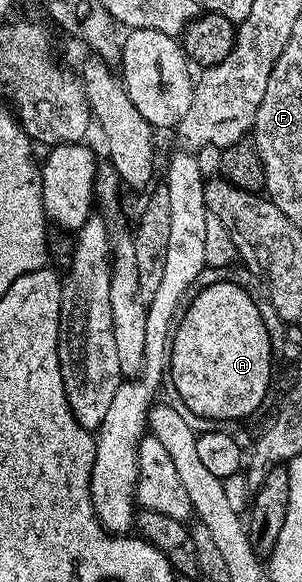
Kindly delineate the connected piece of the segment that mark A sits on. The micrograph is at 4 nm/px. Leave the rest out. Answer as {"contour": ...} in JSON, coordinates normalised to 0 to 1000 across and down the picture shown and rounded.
{"contour":[[[732,481],[702,485],[679,498],[646,500],[649,514],[619,521],[616,531],[593,541],[563,589],[563,656],[589,682],[609,689],[606,703],[626,713],[725,722],[742,711],[851,710],[861,689],[891,677],[874,672],[881,655],[881,582],[854,564],[861,545],[854,529],[834,524],[828,509],[768,485]]]}

